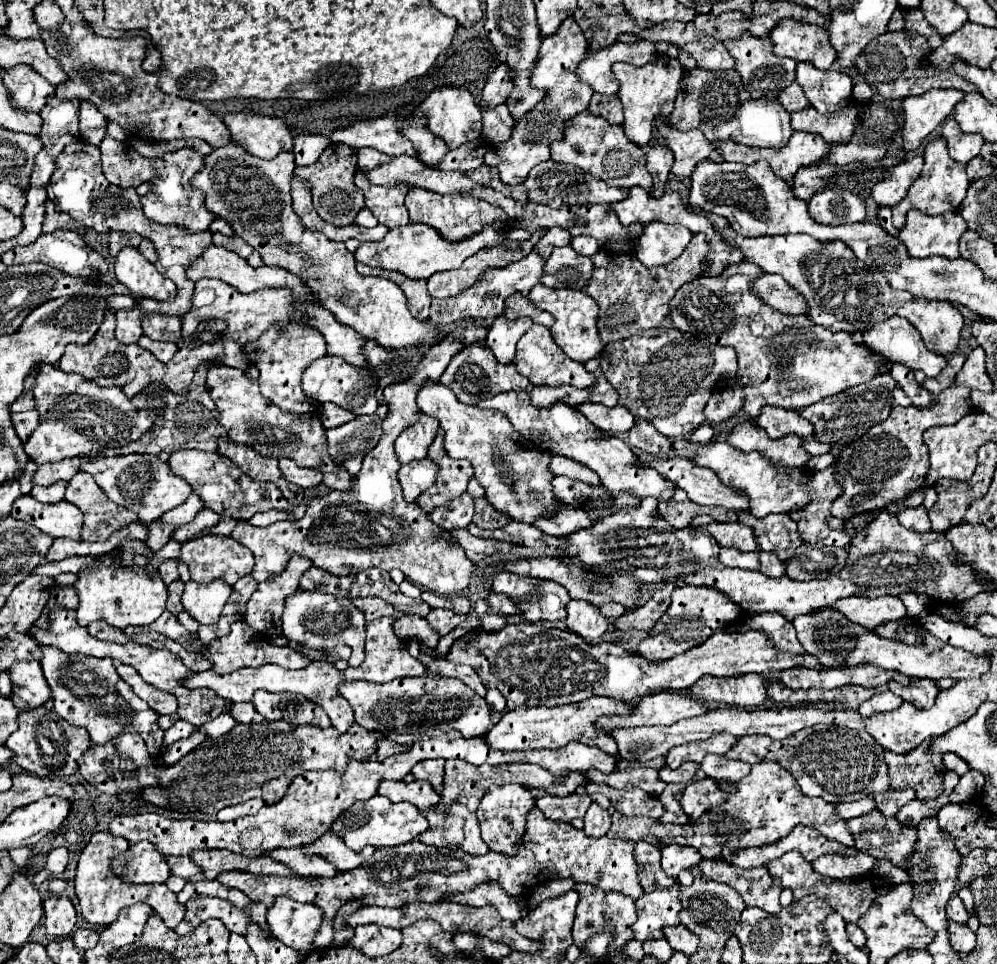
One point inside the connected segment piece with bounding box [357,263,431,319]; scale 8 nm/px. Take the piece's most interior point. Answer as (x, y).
(418, 299)

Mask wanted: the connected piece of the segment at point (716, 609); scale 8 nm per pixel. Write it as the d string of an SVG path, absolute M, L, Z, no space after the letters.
M677 587L673 591L673 601L669 609L663 613L659 623L651 627L645 639L639 641L637 645L637 655L647 659L647 661L661 661L661 659L671 659L691 647L697 647L705 639L709 639L715 631L723 629L727 623L735 621L739 617L739 607L727 595L721 591L709 589L709 587Z

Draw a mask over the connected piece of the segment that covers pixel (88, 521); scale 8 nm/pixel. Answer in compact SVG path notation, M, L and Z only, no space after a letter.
M79 471L71 481L69 481L69 487L67 487L67 501L75 503L84 515L83 521L83 541L105 541L115 529L119 527L125 527L127 523L131 521L139 521L135 519L135 515L131 515L131 511L119 507L117 503L113 503L111 499L107 499L107 495L103 495L103 491L97 487L97 483L91 479L91 475Z

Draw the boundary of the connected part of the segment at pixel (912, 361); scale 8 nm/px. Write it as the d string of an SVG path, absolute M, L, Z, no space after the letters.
M889 317L881 323L877 323L875 327L871 327L869 331L863 333L863 343L881 353L883 357L891 359L891 363L901 363L901 365L907 365L909 369L921 369L927 377L935 377L947 363L945 355L939 355L939 353L933 353L933 351L927 351L927 347L923 345L923 339L919 335L919 331L915 331L915 327L911 327L911 323L903 317Z

